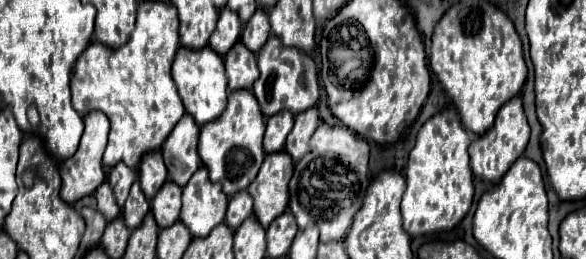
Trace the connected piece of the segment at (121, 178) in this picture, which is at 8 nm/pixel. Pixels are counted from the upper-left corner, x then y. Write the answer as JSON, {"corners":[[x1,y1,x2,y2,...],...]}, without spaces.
{"corners":[[117,163,115,167,109,169,107,181,109,181,109,185,113,187,113,193,115,193,115,199,117,199,119,207,125,203,125,199,127,199,127,195,129,195,129,187,131,187,131,183,133,183,135,179,137,179,135,169,127,167,125,163]]}

